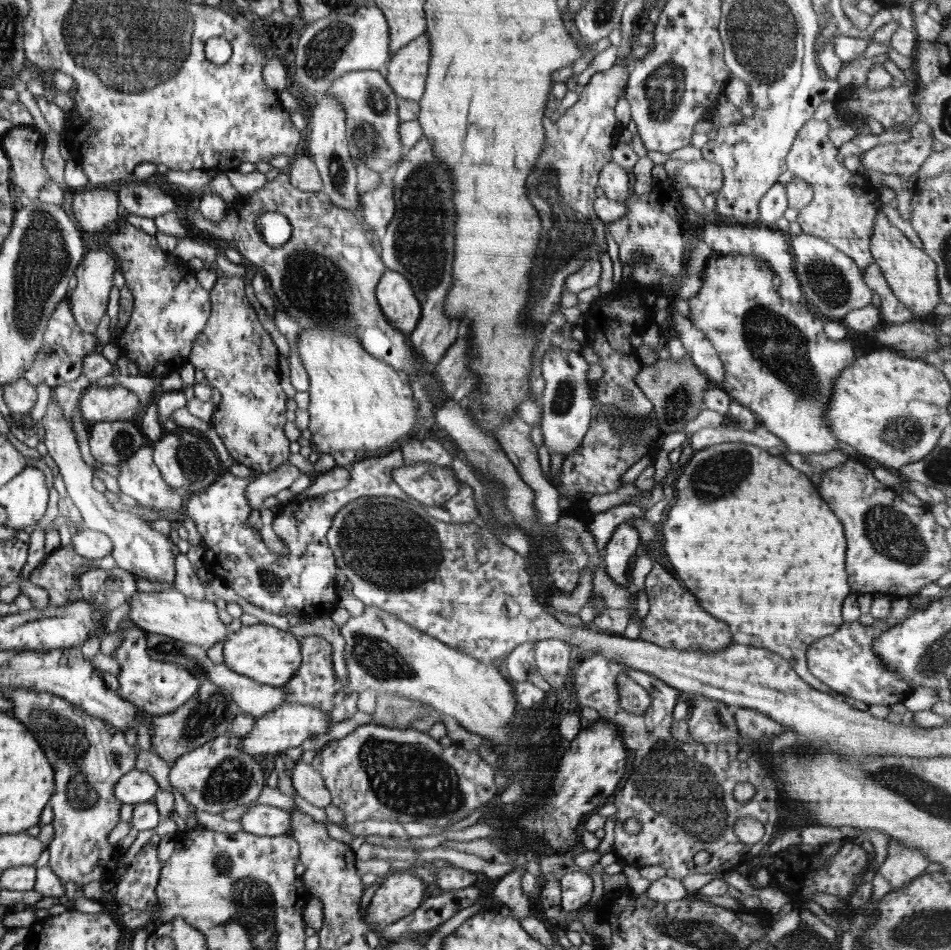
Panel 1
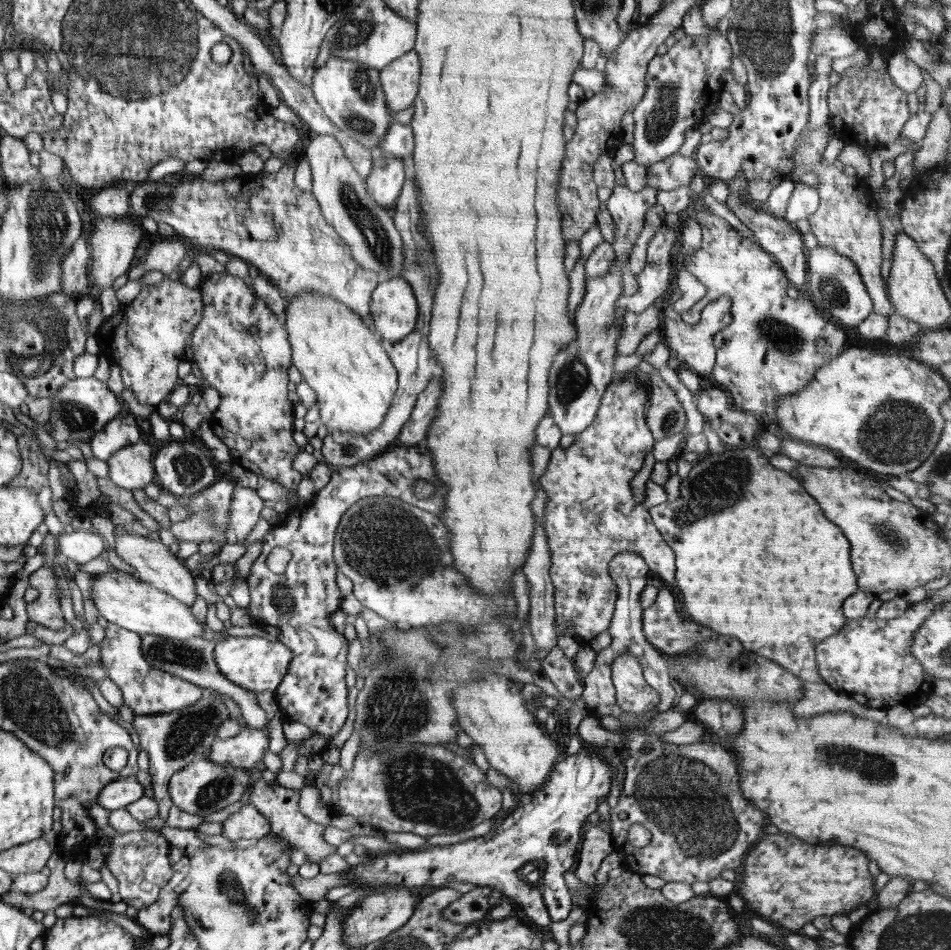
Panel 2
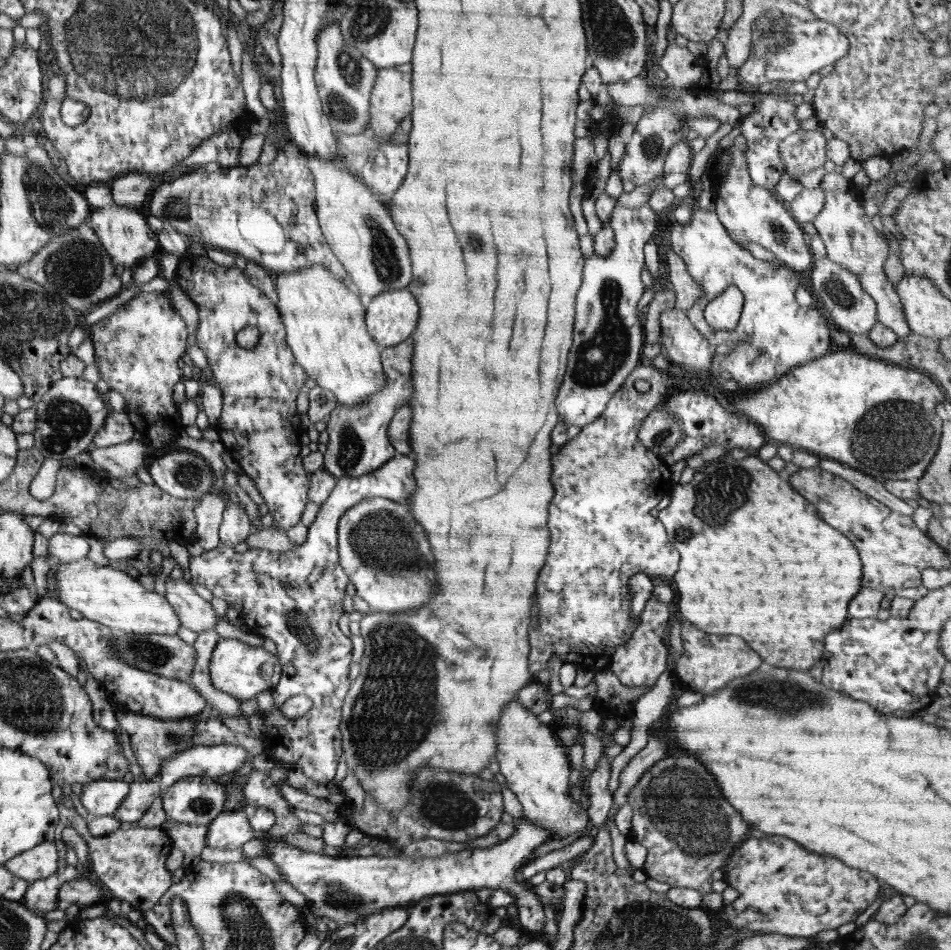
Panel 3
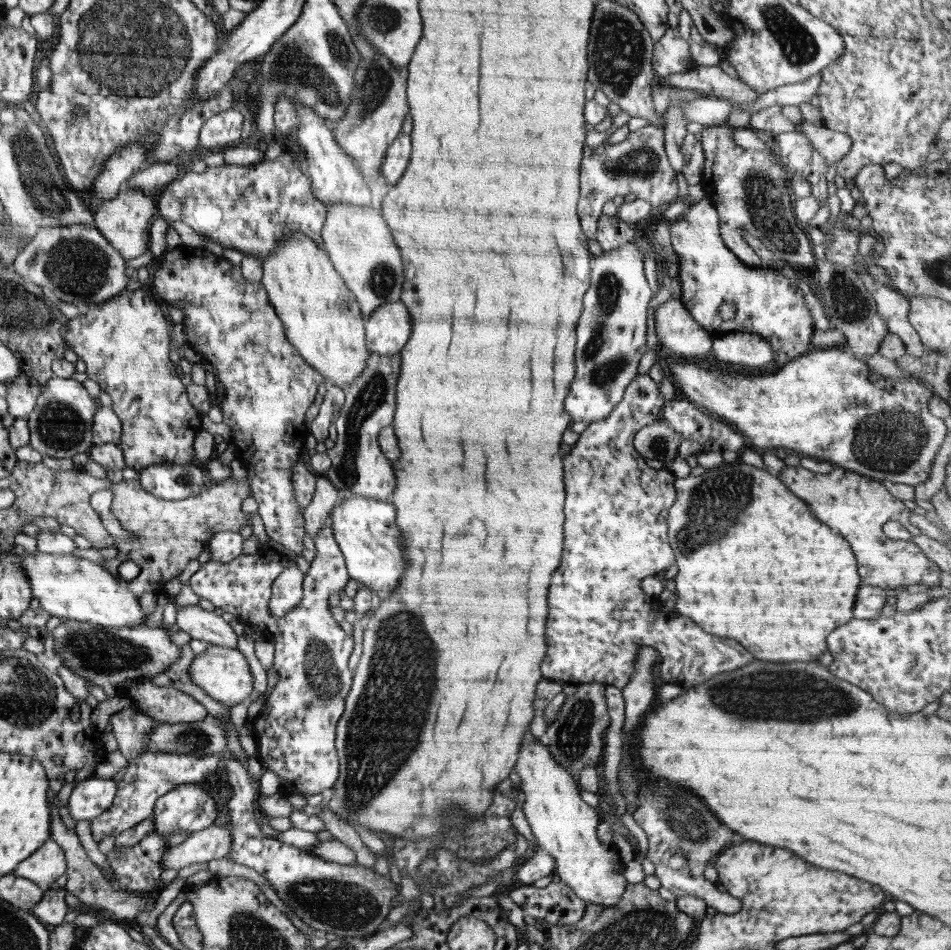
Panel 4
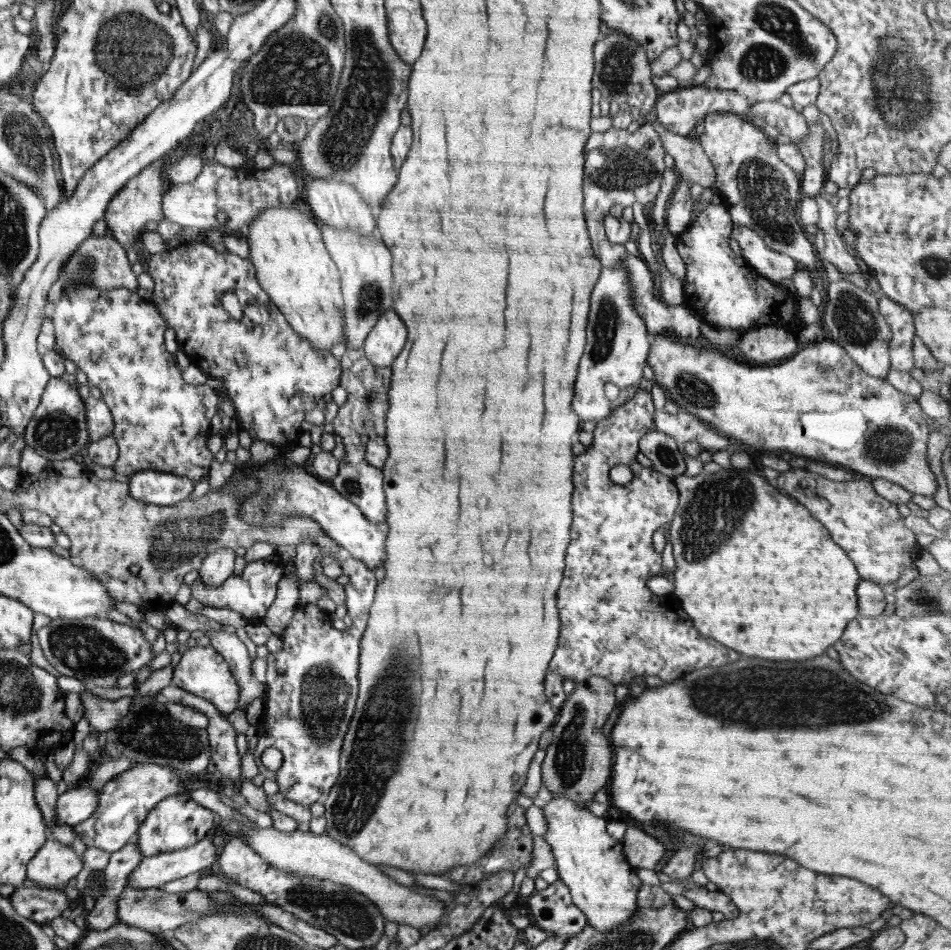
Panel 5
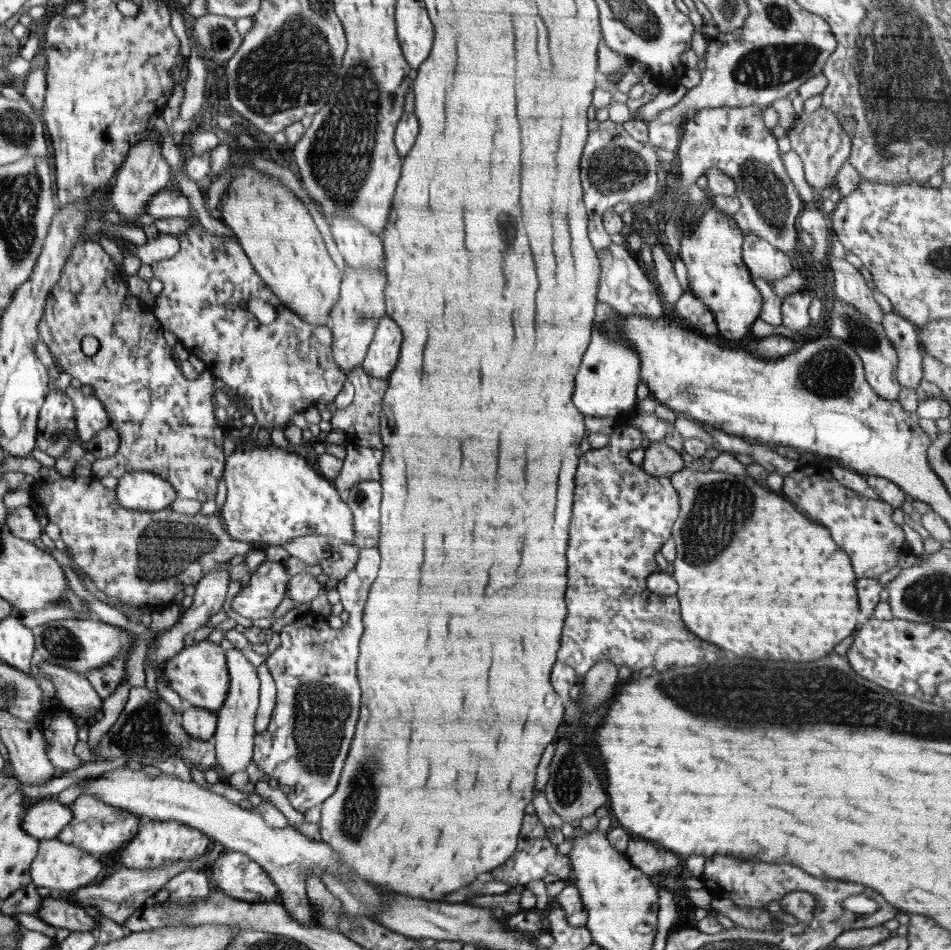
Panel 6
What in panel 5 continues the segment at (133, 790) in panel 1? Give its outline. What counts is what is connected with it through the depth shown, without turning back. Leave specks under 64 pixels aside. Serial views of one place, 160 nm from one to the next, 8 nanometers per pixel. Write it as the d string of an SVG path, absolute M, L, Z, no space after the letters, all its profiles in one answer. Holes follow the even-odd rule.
M82 784L68 791L62 789L56 803L56 824L76 827L90 819L99 805L99 792Z

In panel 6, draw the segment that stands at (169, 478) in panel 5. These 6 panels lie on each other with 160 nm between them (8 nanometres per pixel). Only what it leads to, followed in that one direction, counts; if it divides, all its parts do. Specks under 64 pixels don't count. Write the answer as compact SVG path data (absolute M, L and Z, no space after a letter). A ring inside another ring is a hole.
M131 471L118 480L117 498L127 509L154 512L170 507L177 498L170 482L156 474Z

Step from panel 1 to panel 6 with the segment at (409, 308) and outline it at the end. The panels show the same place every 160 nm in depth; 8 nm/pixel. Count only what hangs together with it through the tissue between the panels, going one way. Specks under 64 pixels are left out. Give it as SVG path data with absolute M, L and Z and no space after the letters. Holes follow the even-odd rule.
M384 315L364 358L364 372L376 378L387 379L398 364L402 340L398 324L388 315Z

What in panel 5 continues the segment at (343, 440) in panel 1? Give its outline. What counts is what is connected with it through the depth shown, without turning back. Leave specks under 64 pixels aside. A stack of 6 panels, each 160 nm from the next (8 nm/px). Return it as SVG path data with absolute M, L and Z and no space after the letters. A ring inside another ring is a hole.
M265 208L259 215L249 223L246 231L244 231L243 238L246 238L249 249L250 256L249 260L255 266L255 276L259 285L262 286L263 292L270 297L270 300L278 307L278 310L285 316L288 324L294 329L294 333L302 339L306 339L310 343L310 347L316 351L331 352L336 345L344 345L344 328L345 328L345 300L342 294L341 287L341 274L339 273L336 263L330 256L328 249L325 247L324 241L322 240L323 233L321 232L320 226L314 222L313 218L308 218L308 216L297 208Z

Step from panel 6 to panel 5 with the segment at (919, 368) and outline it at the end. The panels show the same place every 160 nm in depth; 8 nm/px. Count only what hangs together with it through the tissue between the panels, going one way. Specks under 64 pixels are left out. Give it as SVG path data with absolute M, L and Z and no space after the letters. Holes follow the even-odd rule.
M886 295L879 299L879 308L892 330L889 343L891 369L912 374L915 370L913 344L916 336L912 312Z

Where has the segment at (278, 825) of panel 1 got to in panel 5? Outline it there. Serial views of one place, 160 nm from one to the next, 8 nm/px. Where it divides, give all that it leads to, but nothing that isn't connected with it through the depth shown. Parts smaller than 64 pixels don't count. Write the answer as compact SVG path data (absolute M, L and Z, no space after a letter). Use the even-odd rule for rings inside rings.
M207 837L194 847L143 858L128 877L126 887L134 890L162 889L163 886L189 874L202 872L218 858L218 850Z

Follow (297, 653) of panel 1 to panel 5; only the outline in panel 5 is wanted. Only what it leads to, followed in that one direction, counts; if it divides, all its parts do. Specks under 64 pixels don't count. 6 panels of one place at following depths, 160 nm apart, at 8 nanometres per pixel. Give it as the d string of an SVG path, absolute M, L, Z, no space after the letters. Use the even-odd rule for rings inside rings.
M198 645L182 654L180 662L173 670L172 684L209 700L225 716L238 708L241 688L237 678L232 674L226 659L212 645Z

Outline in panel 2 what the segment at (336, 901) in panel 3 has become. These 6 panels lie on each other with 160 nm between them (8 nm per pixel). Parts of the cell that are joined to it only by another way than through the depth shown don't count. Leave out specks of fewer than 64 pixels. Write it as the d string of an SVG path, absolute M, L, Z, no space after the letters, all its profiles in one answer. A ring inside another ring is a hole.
M585 743L576 754L568 755L558 761L544 784L532 796L526 796L523 805L516 808L517 810L508 816L494 832L459 844L436 846L433 850L428 849L426 852L401 851L386 856L377 854L371 863L350 866L343 874L350 877L350 885L359 885L362 893L365 889L371 891L382 886L387 887L387 890L408 890L408 892L418 890L422 886L430 886L438 890L441 887L446 888L446 884L451 881L471 883L478 888L488 887L490 890L502 893L518 910L522 908L524 916L530 918L534 925L550 926L554 922L564 920L573 908L564 874L572 867L577 857L583 824L592 813L597 812L598 806L606 800L610 792L614 769L615 766L606 759L603 750ZM539 859L548 864L542 876L541 888L532 887L525 880L518 878L518 870L530 868L530 864Z

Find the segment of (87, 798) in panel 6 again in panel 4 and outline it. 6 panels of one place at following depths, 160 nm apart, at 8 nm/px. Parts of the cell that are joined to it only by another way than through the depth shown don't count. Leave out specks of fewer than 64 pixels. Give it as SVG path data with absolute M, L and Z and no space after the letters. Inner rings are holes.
M146 752L146 754L143 754L140 758L129 761L128 767L125 767L122 771L116 773L112 778L117 782L117 791L109 810L106 810L102 815L88 822L92 838L99 844L105 837L117 837L118 834L122 834L124 830L128 831L133 829L134 826L138 826L142 820L146 820L146 818L150 818L150 816L153 815L158 798L163 794L170 792L176 785L199 783L205 778L208 778L208 776L212 776L212 774L216 773L216 768L218 768L218 765L221 765L221 755L222 754L194 756L180 753L168 754Z

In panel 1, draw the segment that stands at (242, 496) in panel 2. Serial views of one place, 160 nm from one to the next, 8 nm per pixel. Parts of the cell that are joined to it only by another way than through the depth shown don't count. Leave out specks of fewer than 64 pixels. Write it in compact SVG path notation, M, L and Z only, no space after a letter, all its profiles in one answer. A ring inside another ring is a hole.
M289 462L281 465L274 472L259 474L259 477L255 478L244 491L251 510L262 510L262 502L266 497L276 496L280 491L288 490L302 474L298 467Z

